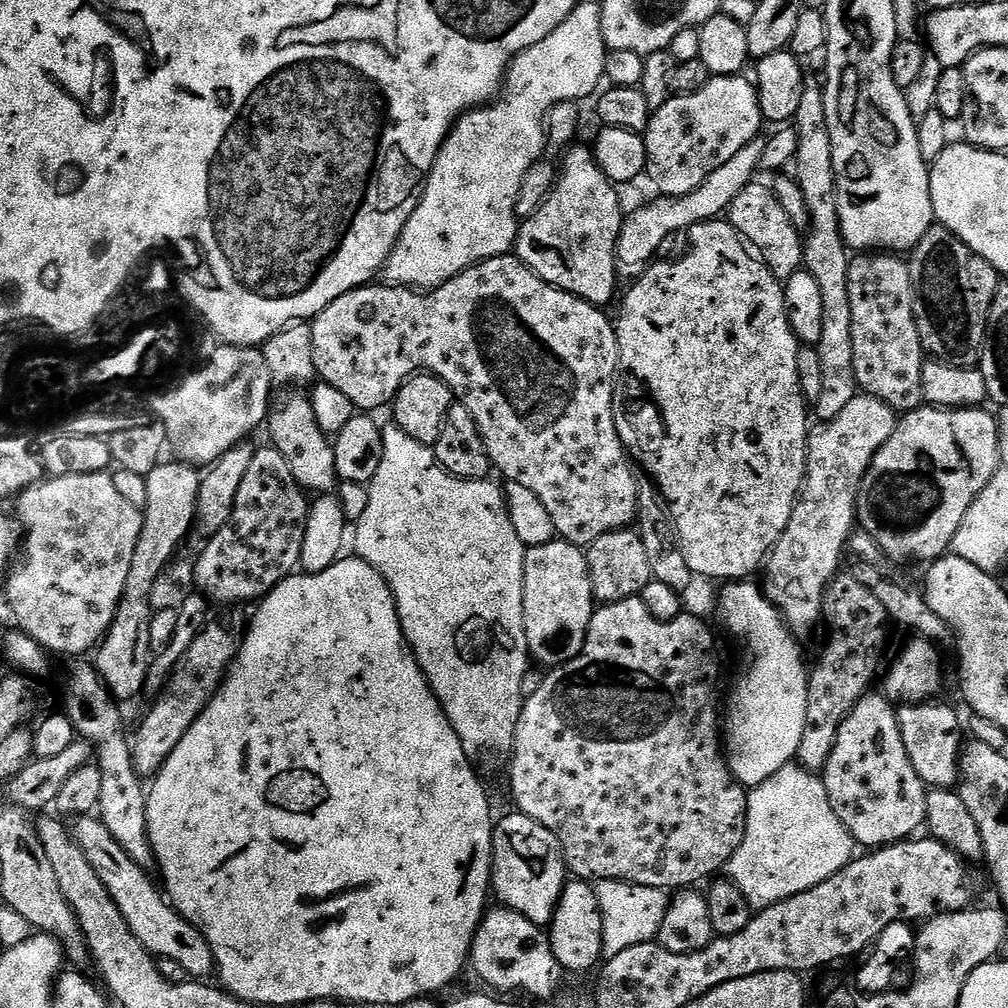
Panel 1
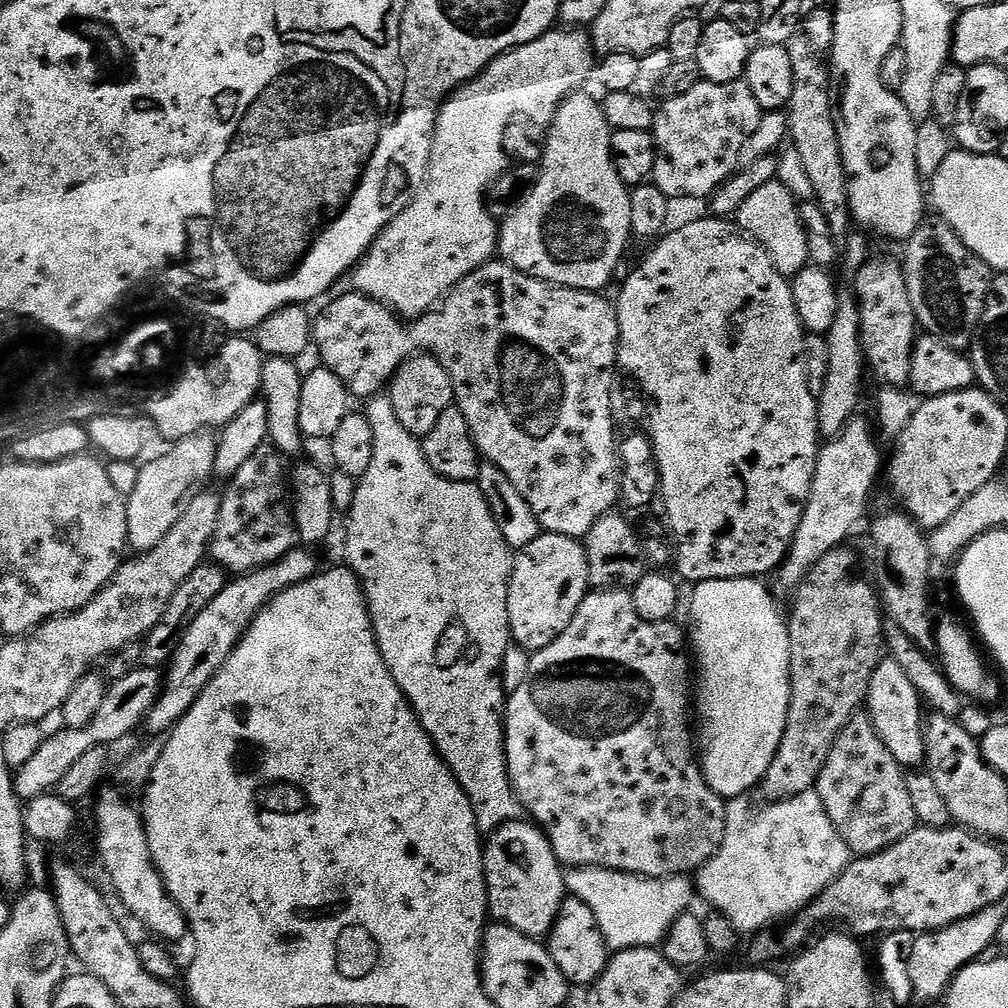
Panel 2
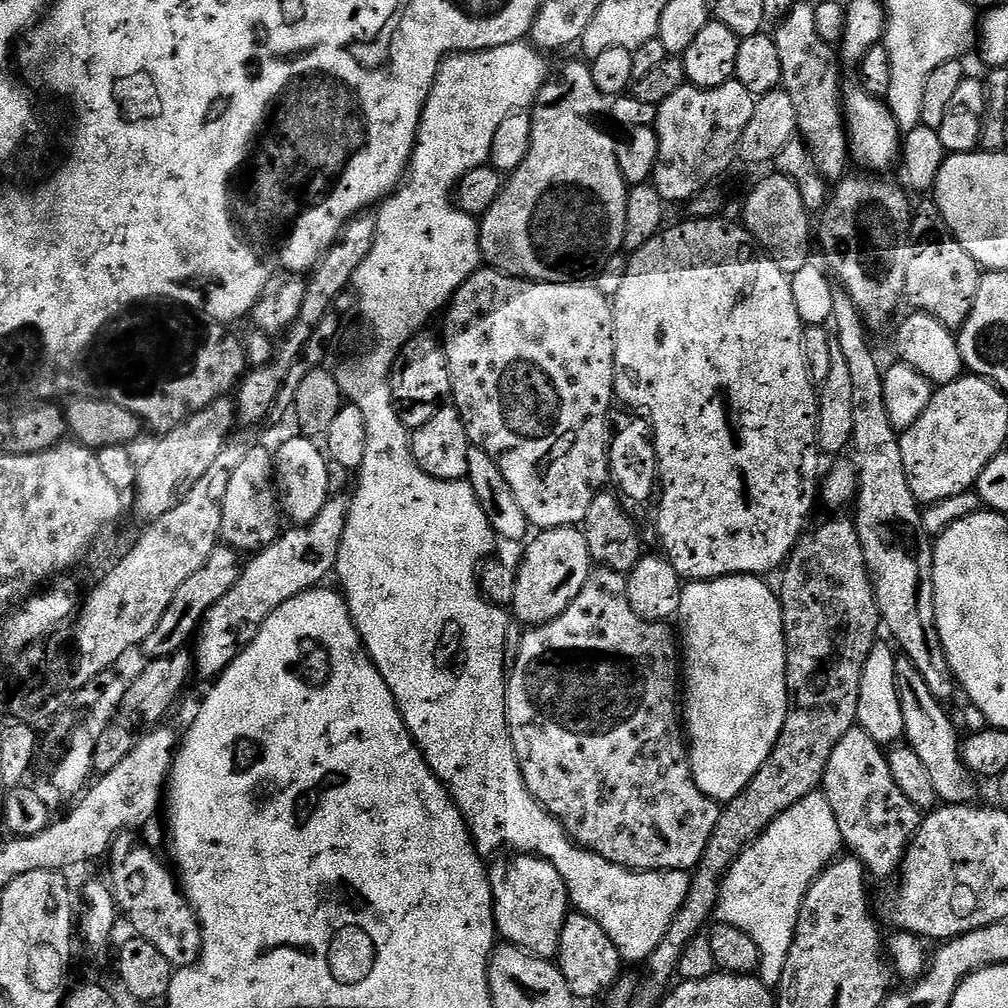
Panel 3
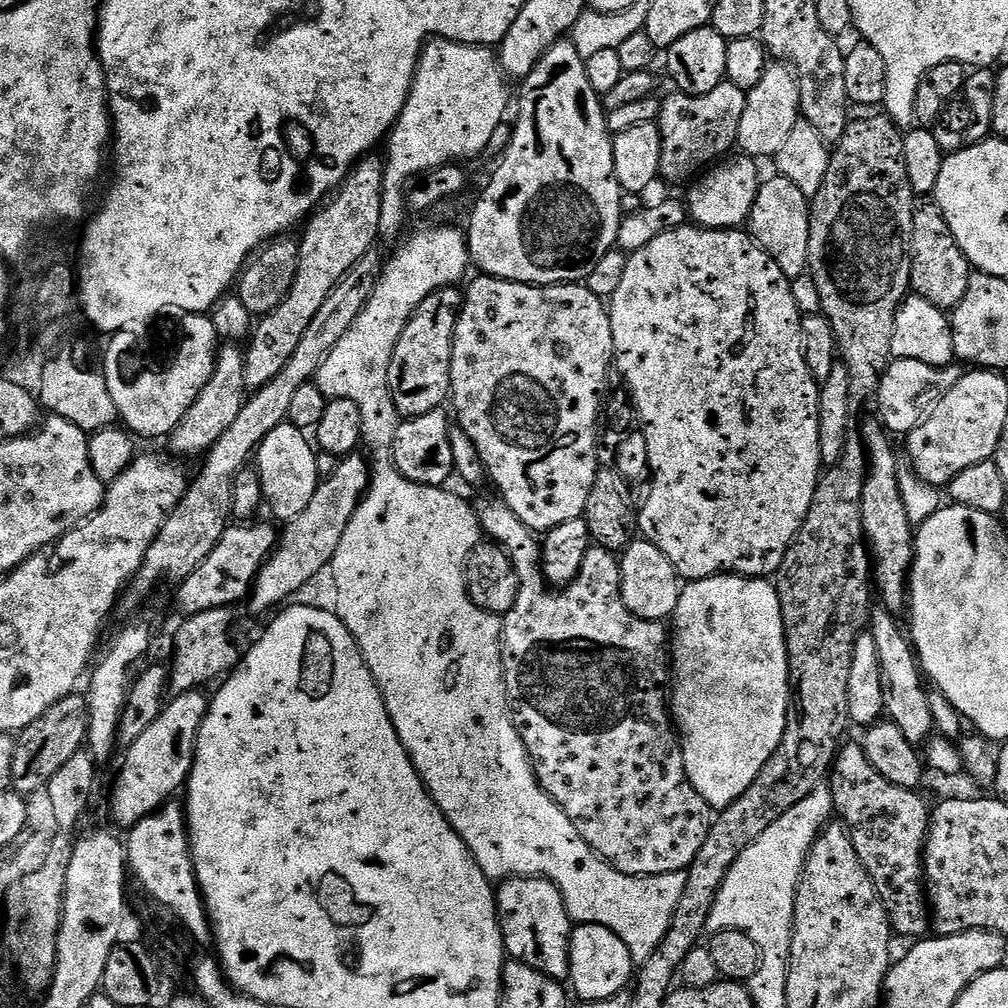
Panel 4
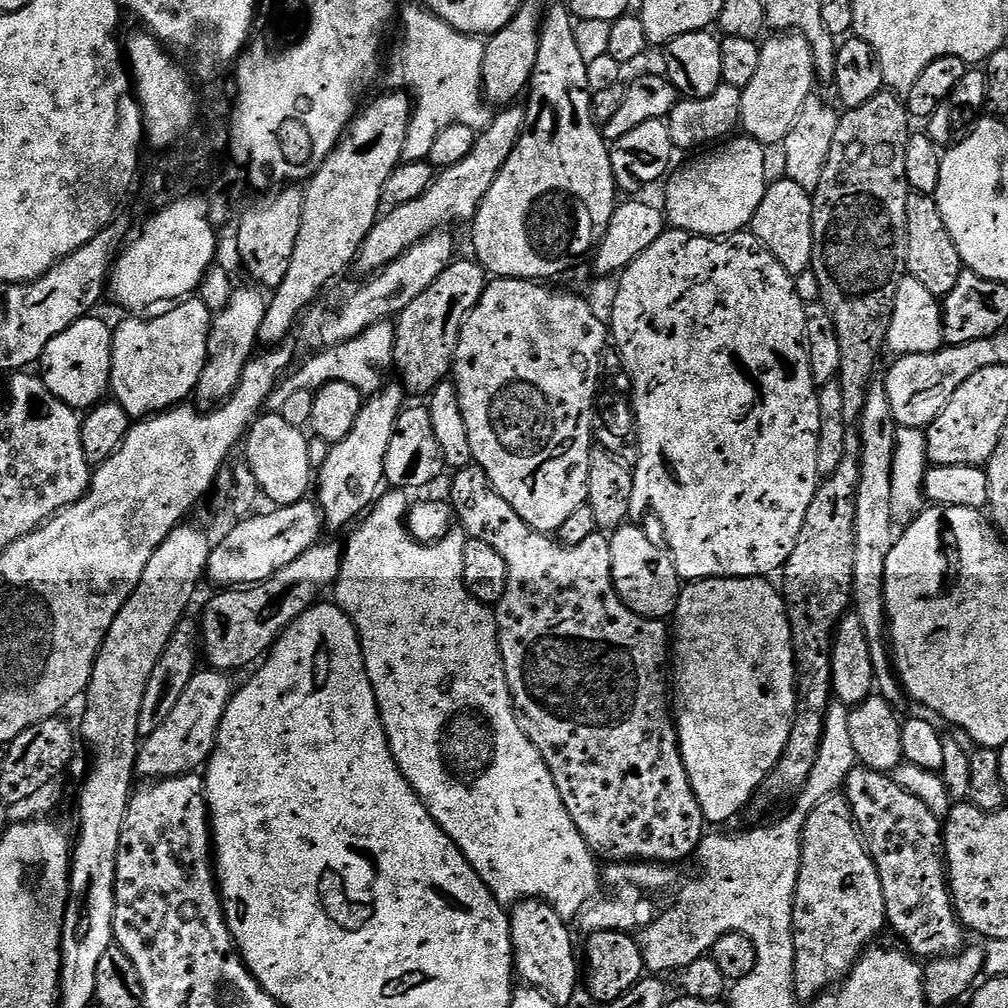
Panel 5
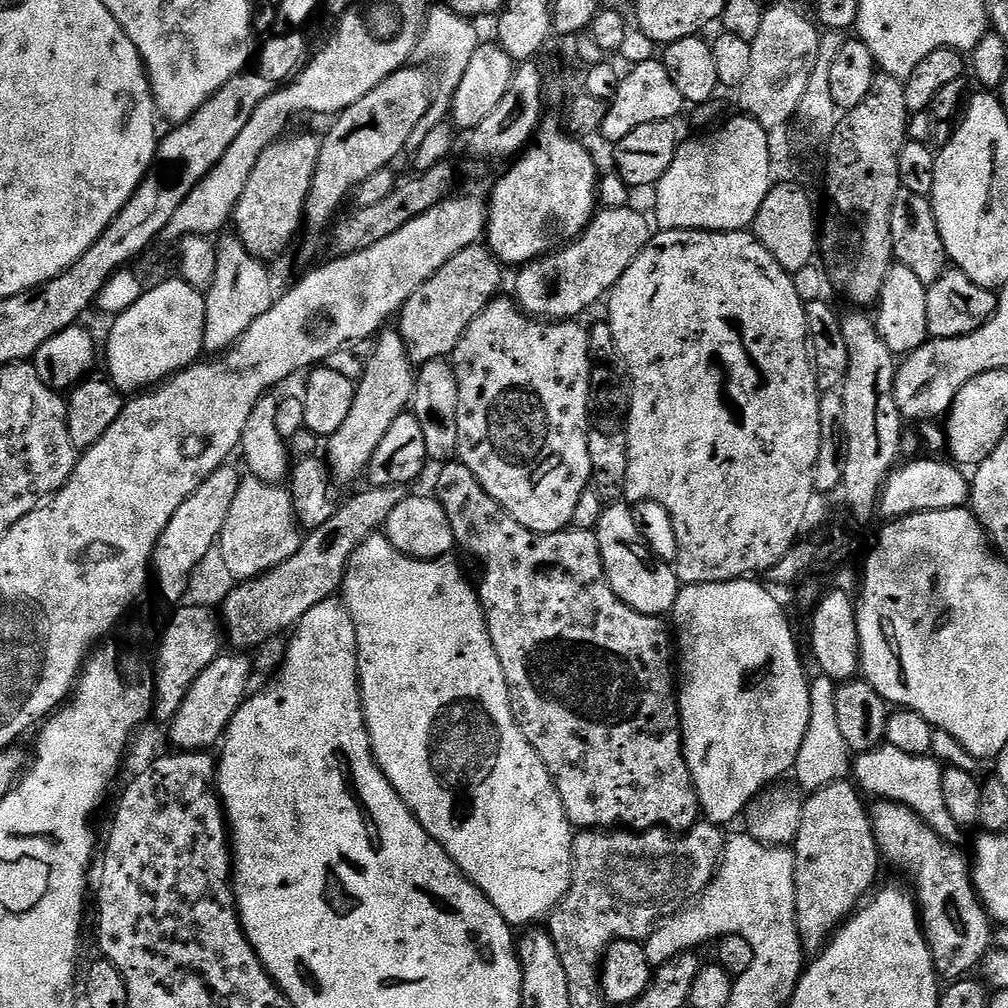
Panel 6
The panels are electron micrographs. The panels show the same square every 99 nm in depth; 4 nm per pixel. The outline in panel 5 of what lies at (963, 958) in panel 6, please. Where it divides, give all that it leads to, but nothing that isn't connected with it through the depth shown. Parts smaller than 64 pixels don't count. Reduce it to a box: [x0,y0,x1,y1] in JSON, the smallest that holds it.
[842,766,966,962]

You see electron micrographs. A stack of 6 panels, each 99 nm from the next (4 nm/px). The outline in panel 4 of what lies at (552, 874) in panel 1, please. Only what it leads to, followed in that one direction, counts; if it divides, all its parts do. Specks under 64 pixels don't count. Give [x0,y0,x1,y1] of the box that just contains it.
[495,876,574,981]

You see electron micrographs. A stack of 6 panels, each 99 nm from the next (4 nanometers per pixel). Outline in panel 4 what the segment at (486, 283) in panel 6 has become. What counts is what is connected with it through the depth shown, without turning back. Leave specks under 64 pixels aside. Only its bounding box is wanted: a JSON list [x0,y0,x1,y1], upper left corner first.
[390,287,464,417]

